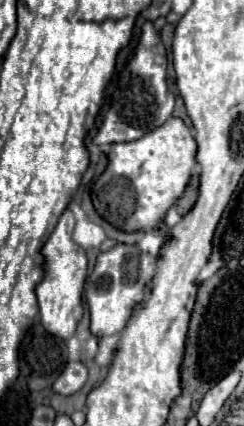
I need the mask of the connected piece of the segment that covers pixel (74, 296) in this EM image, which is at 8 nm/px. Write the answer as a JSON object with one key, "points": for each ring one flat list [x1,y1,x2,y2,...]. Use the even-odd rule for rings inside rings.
{"points":[[67,208,61,214,59,224,51,232,49,240,41,248,45,276,35,290,37,300,39,300,39,310,41,310,41,324,45,326,49,334,59,336,63,340,75,334,75,326,83,316,81,294,83,294,83,286,87,278,87,256,85,256,85,250,73,242,73,228,75,228,75,216]]}

